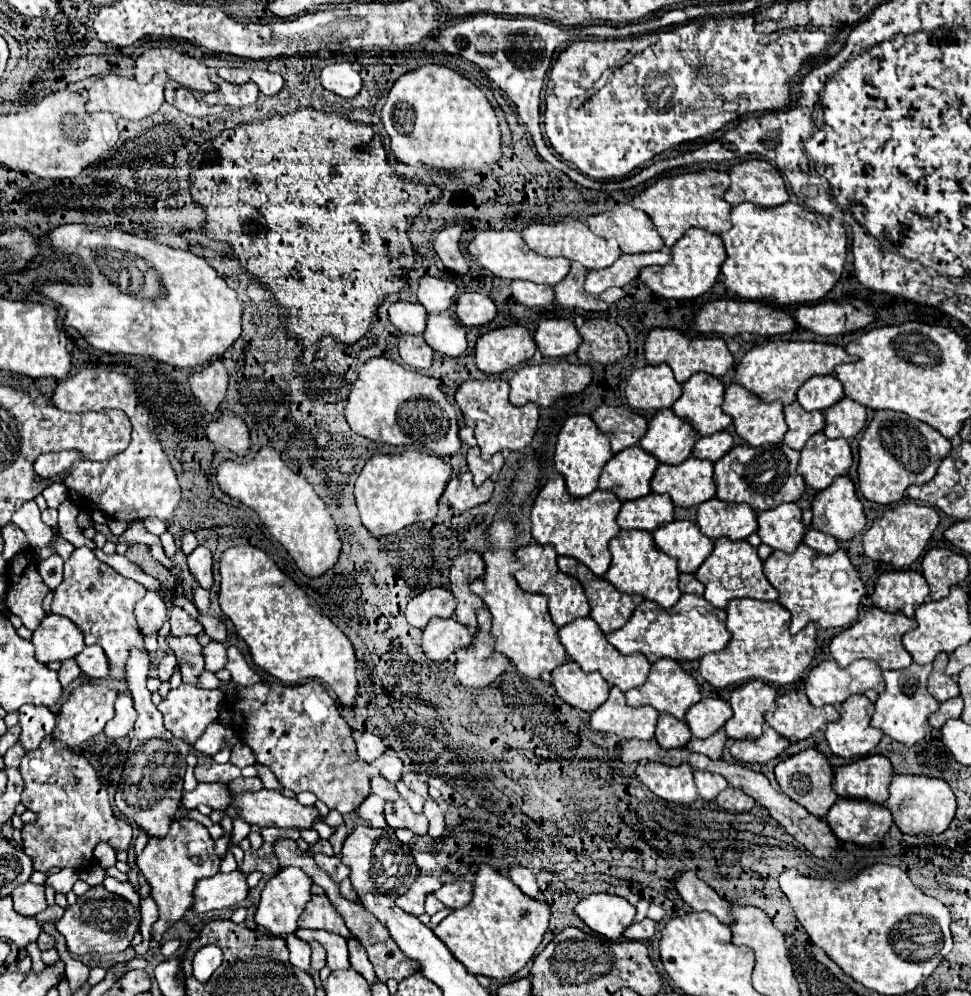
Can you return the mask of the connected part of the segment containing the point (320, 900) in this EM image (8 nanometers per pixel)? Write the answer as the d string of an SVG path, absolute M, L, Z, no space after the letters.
M312 896L312 900L308 902L304 914L298 920L298 926L300 928L310 928L310 930L334 932L334 934L340 934L346 940L352 938L350 930L344 924L344 918L330 904L330 900L326 896Z

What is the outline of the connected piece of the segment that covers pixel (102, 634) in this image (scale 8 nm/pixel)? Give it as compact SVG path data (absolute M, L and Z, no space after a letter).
M82 546L74 548L70 558L64 562L64 580L54 590L52 614L70 618L82 630L86 644L102 646L110 662L110 676L124 682L128 648L144 644L134 616L134 606L144 594L144 586L120 576L112 566L100 562L90 548Z

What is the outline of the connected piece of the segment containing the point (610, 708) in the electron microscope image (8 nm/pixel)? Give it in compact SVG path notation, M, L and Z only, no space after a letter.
M618 688L610 690L608 700L590 716L590 724L596 732L616 734L620 738L652 740L658 712L652 706L632 708L626 704L624 694Z

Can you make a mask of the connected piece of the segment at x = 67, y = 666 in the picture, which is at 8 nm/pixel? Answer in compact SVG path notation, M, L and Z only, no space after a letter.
M68 658L68 660L64 660L62 662L62 668L58 670L58 678L60 678L60 684L66 688L74 678L78 678L78 674L80 674L80 668L78 668L78 664L76 664L76 660L74 658Z

